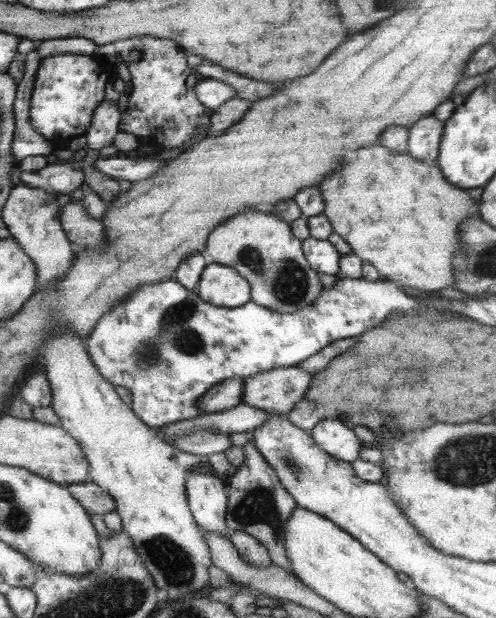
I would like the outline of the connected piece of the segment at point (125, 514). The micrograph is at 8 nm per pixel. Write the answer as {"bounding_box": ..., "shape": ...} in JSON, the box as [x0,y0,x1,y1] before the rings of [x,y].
{"bounding_box":[44,323,212,599],"shape":[[[65,323],[53,325],[53,339],[44,345],[44,371],[52,389],[52,409],[61,419],[61,427],[77,439],[88,459],[93,483],[115,500],[115,511],[120,515],[122,529],[127,532],[140,552],[144,566],[156,580],[157,589],[165,589],[168,599],[183,598],[187,593],[209,587],[207,569],[212,553],[204,533],[196,523],[188,503],[188,471],[201,462],[201,457],[179,451],[167,443],[157,428],[149,427],[129,405],[121,400],[115,385],[106,380],[93,364],[84,340]]]}

